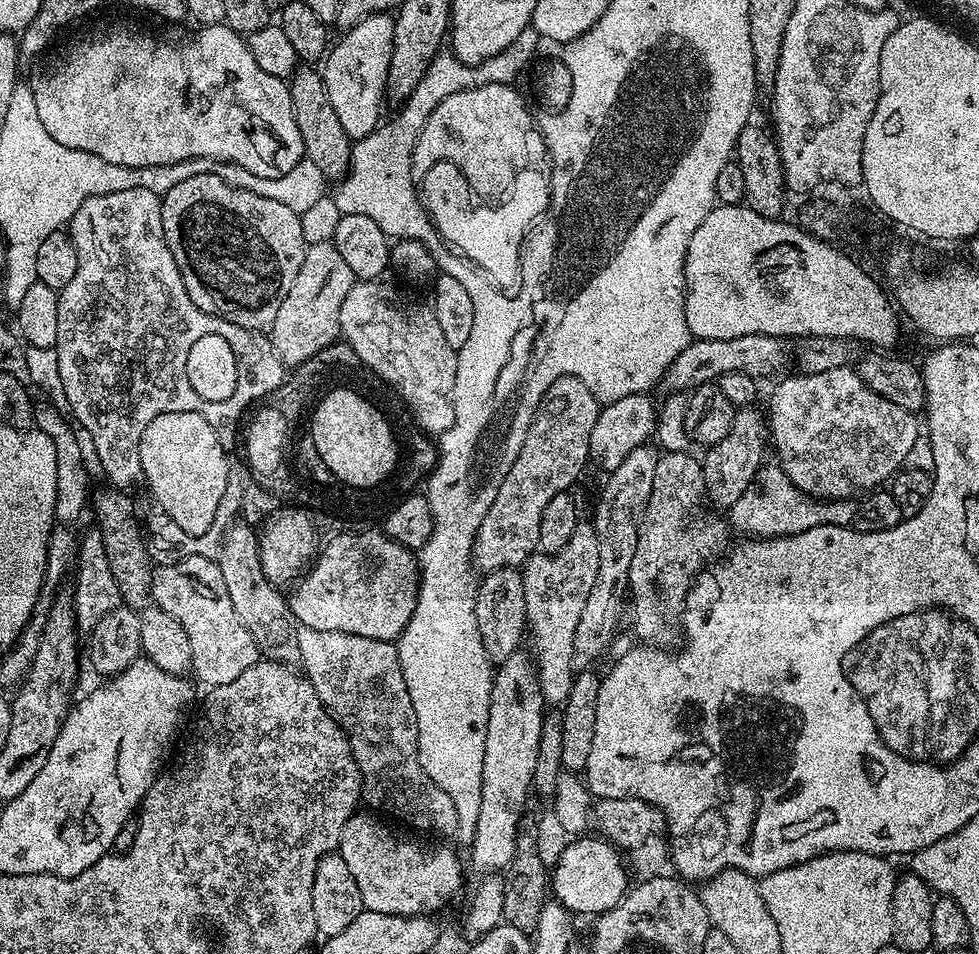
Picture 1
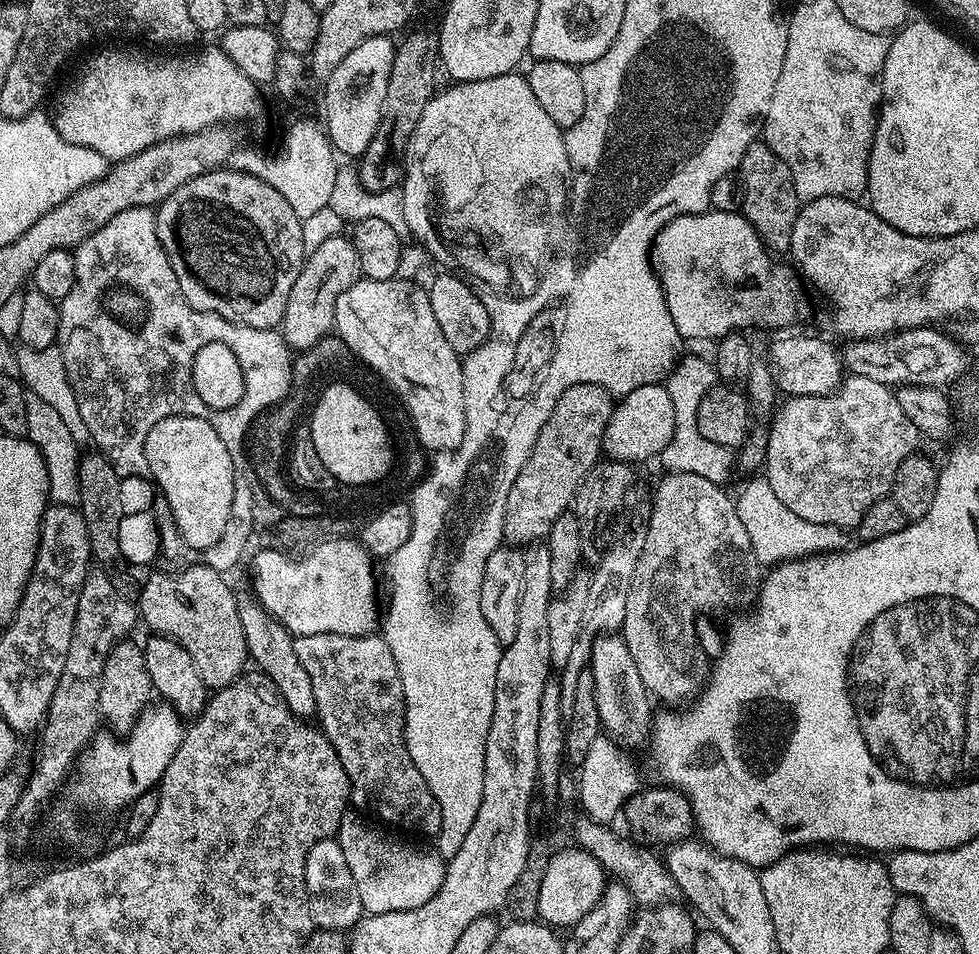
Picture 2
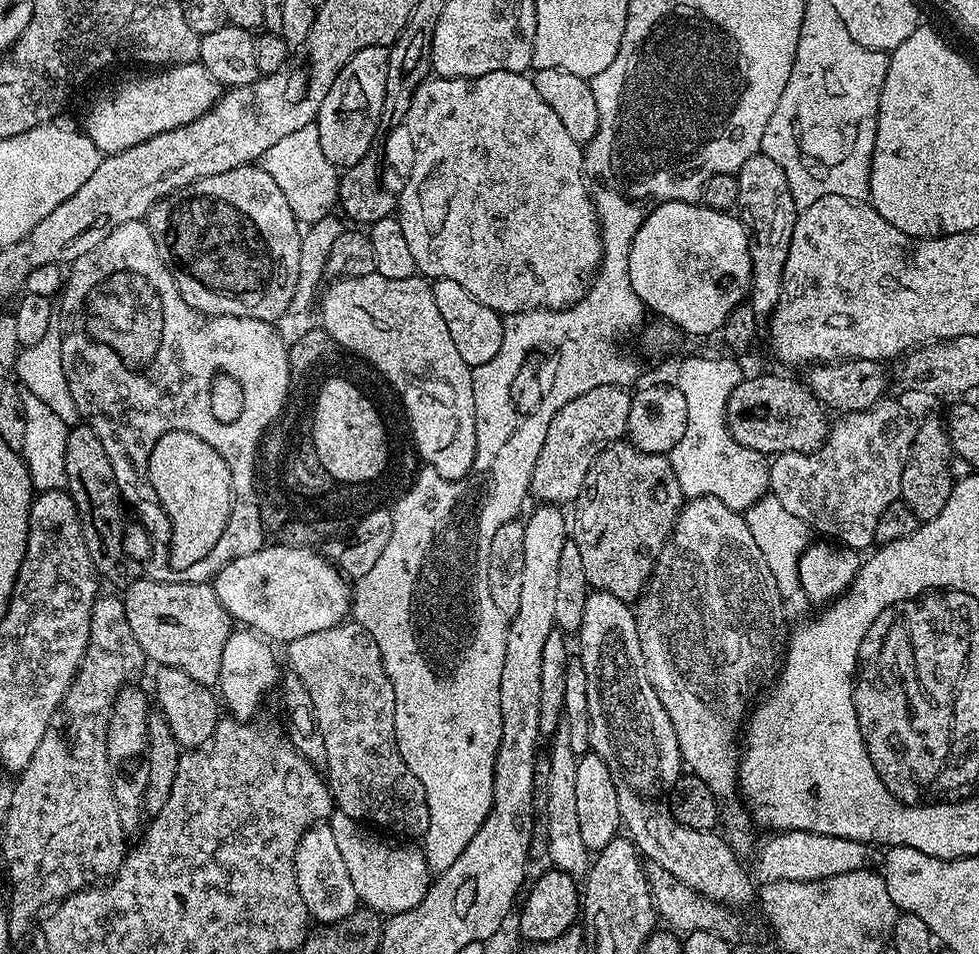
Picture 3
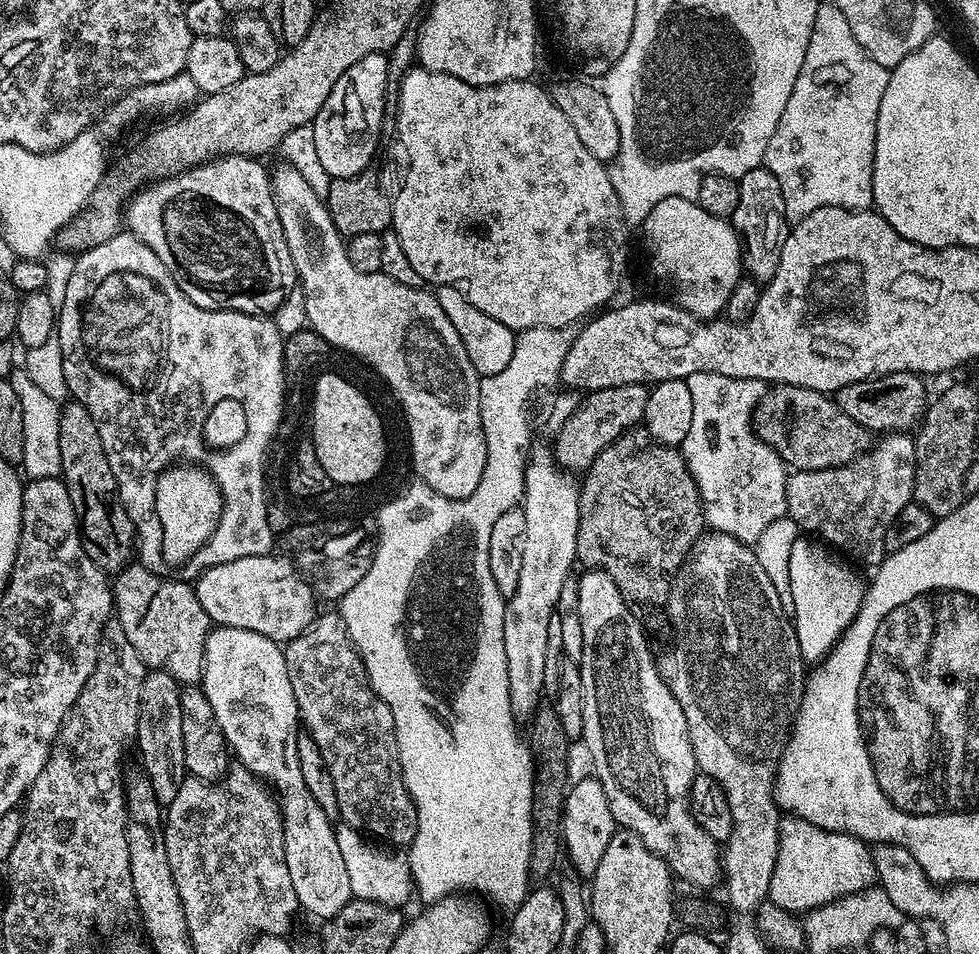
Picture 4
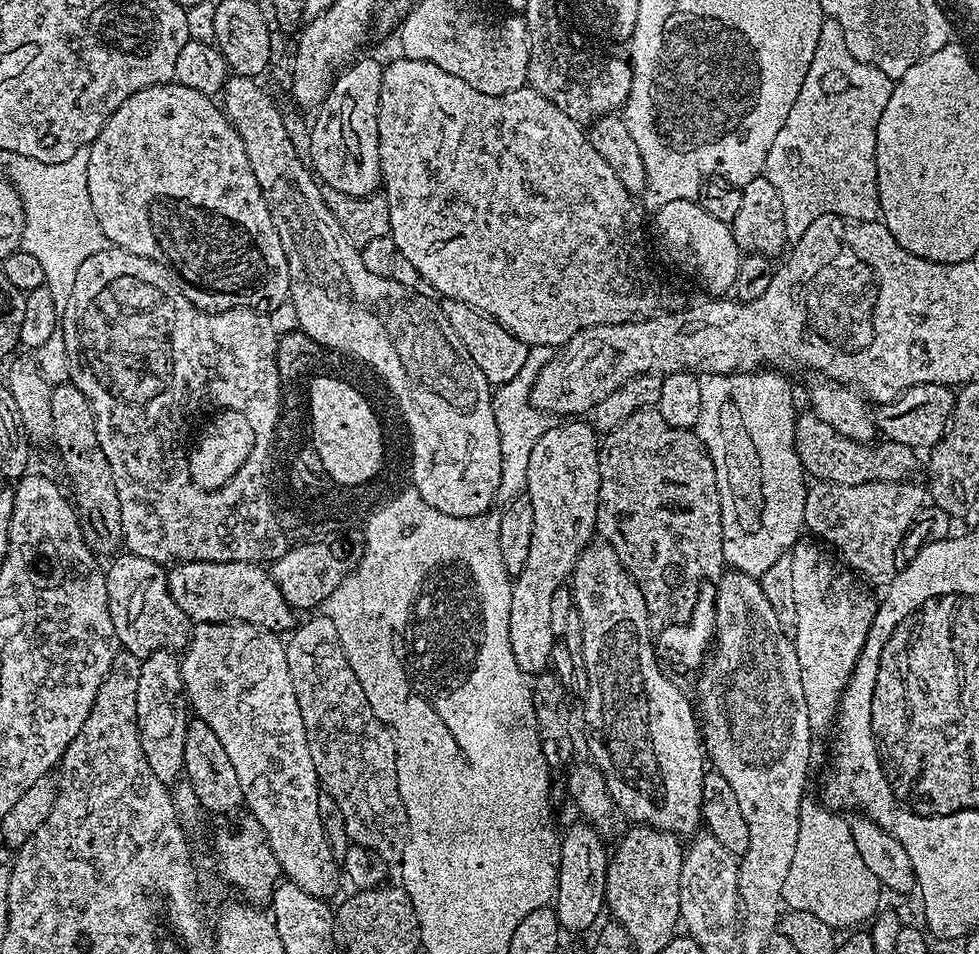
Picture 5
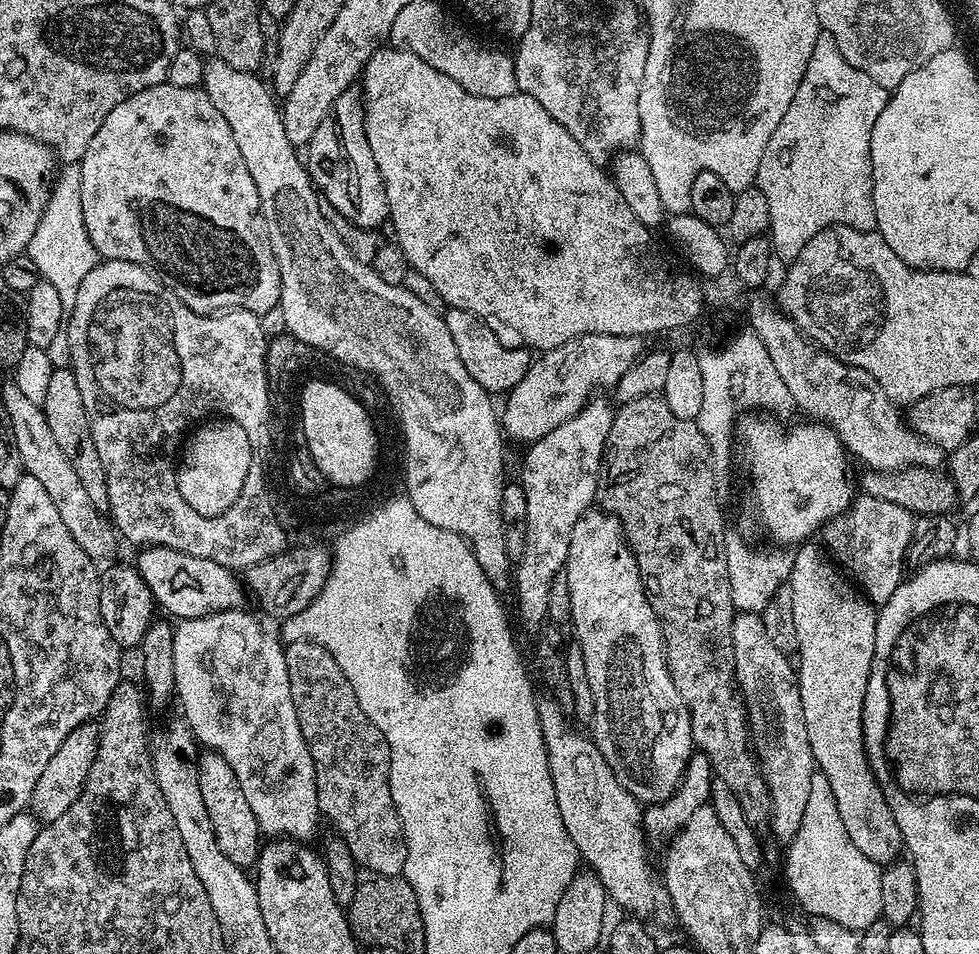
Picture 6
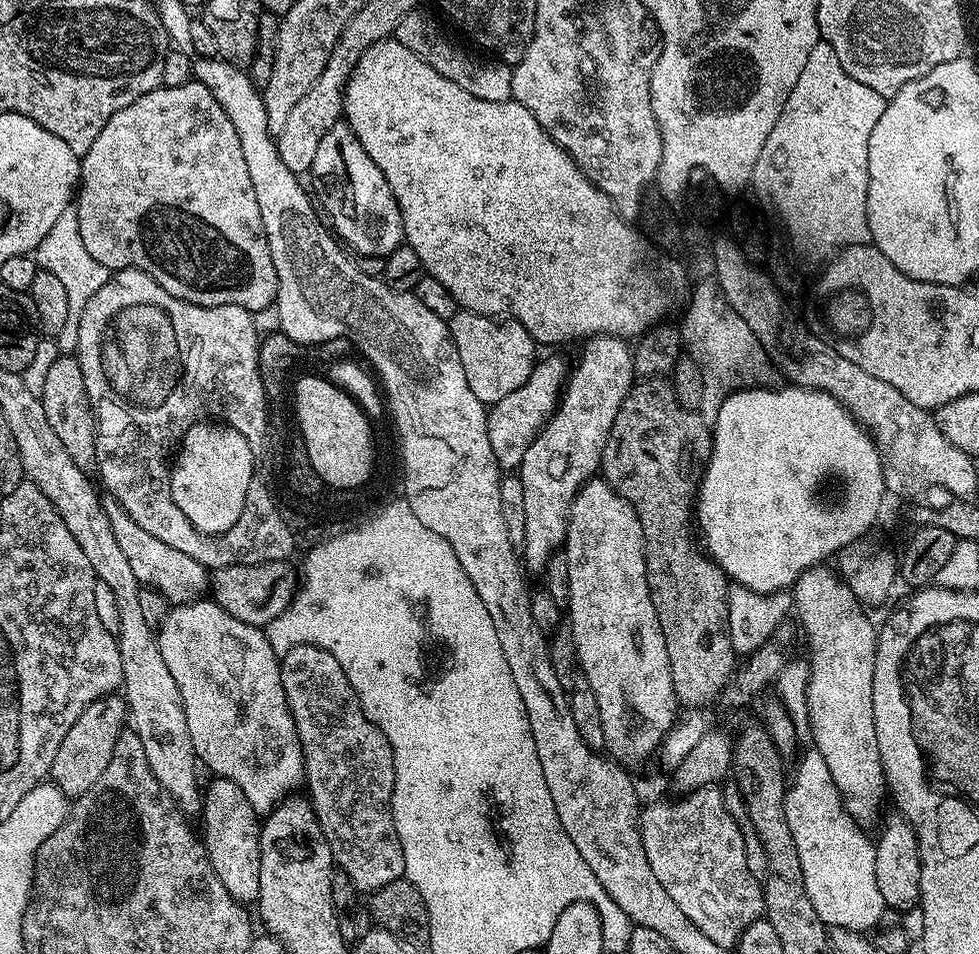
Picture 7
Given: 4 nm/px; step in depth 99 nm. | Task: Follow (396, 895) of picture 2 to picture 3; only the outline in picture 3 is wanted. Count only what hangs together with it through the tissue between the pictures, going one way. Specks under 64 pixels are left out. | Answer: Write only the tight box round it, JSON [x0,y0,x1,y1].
[327,810,430,914]

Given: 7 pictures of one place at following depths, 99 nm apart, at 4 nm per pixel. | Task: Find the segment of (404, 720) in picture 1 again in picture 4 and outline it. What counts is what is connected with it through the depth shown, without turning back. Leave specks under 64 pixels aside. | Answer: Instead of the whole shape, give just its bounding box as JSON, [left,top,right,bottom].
[283,611,418,845]

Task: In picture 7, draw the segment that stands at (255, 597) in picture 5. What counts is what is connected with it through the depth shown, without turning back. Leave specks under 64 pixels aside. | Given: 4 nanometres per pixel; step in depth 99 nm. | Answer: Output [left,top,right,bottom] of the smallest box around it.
[103,496,210,605]

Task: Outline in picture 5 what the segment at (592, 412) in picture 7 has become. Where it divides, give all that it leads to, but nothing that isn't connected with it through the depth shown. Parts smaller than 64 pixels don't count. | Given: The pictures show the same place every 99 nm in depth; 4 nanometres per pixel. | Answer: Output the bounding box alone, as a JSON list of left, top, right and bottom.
[510,418,600,678]

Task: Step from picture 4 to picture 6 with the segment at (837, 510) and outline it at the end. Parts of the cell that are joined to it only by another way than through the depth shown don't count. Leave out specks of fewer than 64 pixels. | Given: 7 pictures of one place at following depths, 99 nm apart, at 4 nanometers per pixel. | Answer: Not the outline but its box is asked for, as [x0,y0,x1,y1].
[823,494,917,606]

